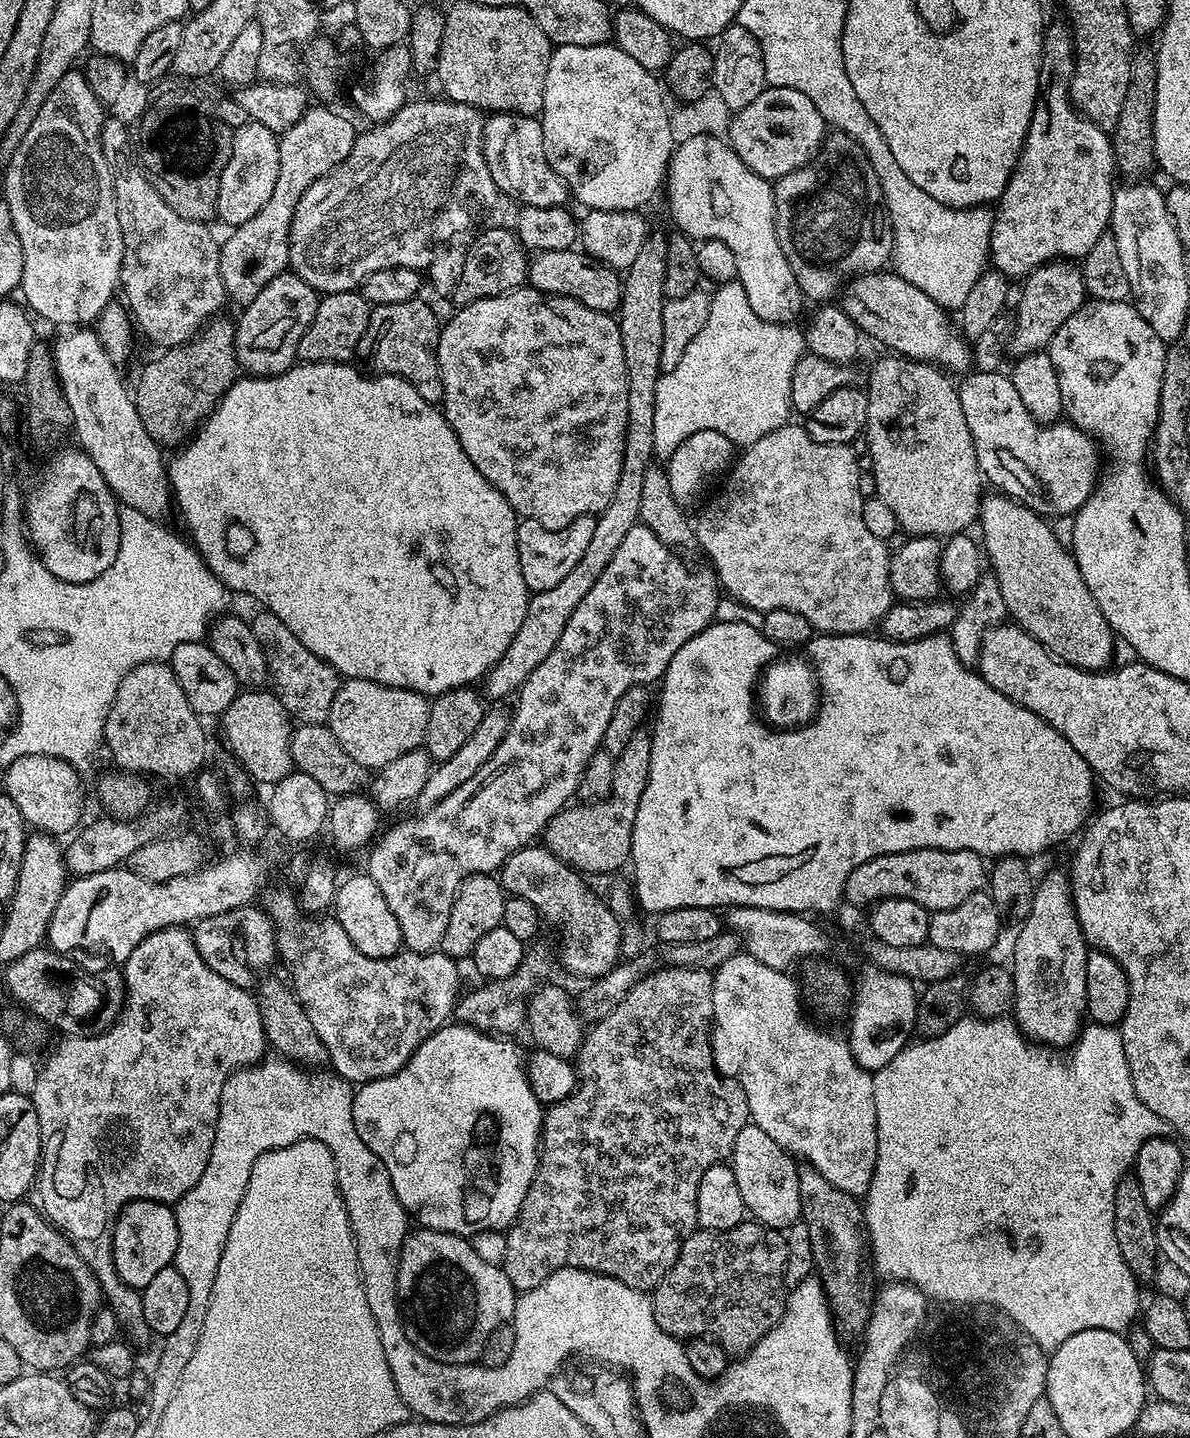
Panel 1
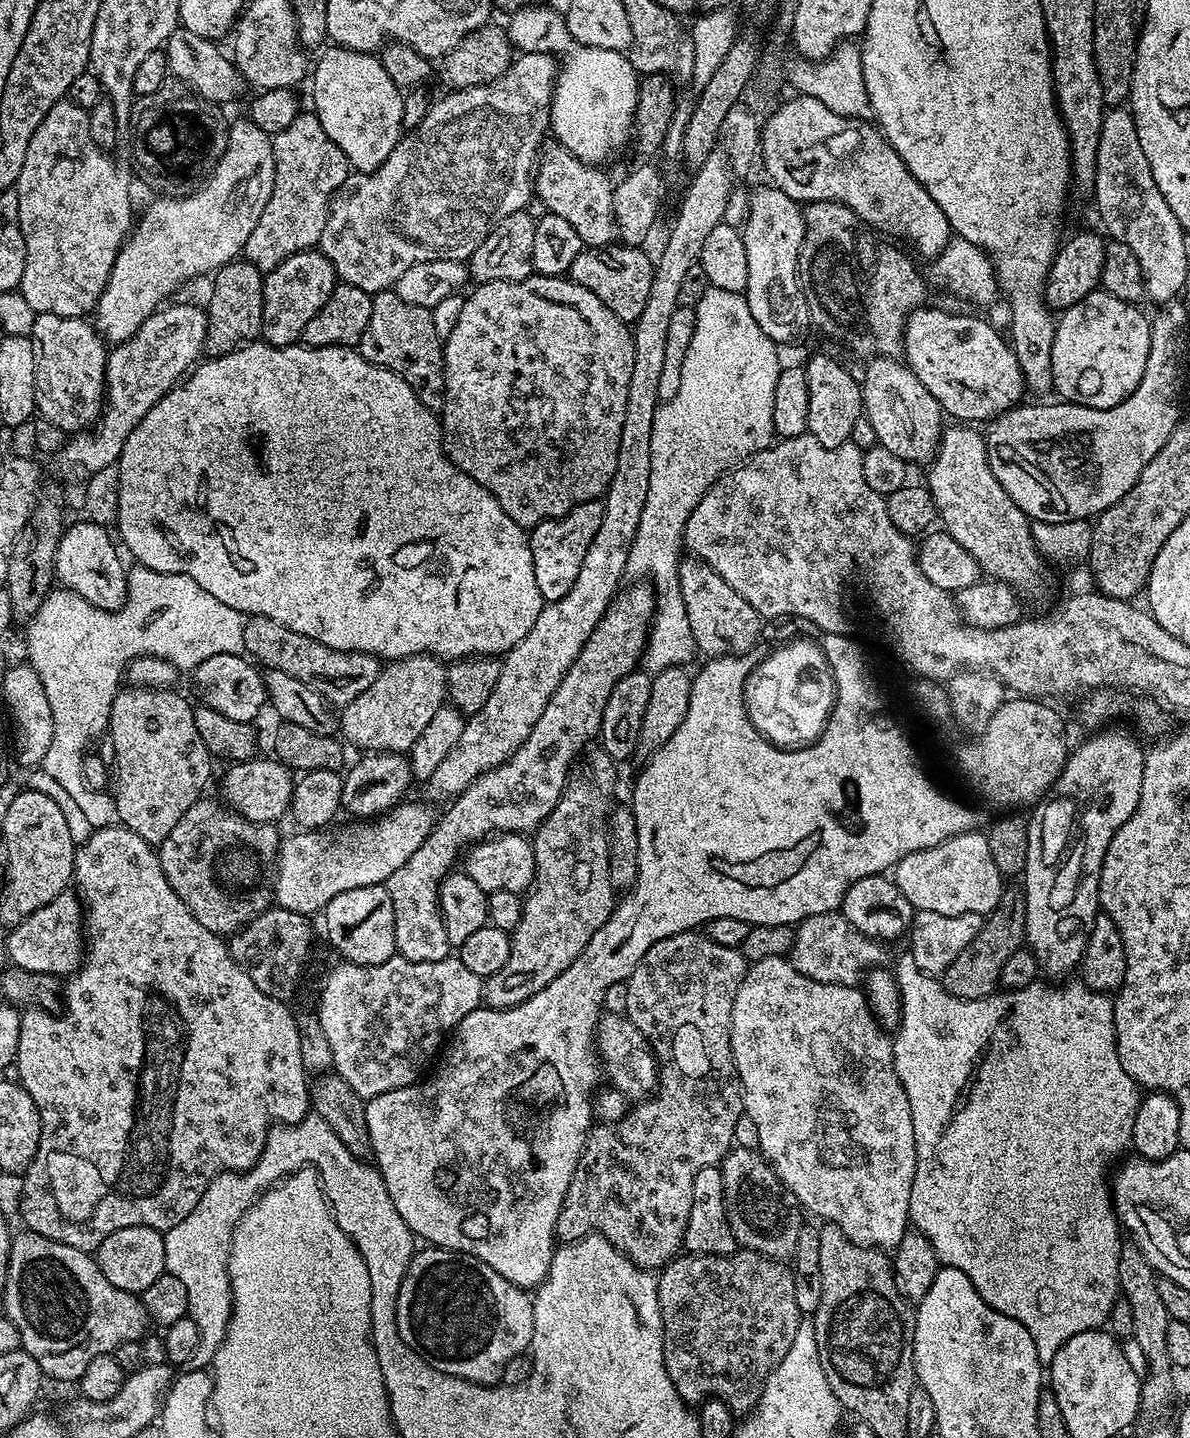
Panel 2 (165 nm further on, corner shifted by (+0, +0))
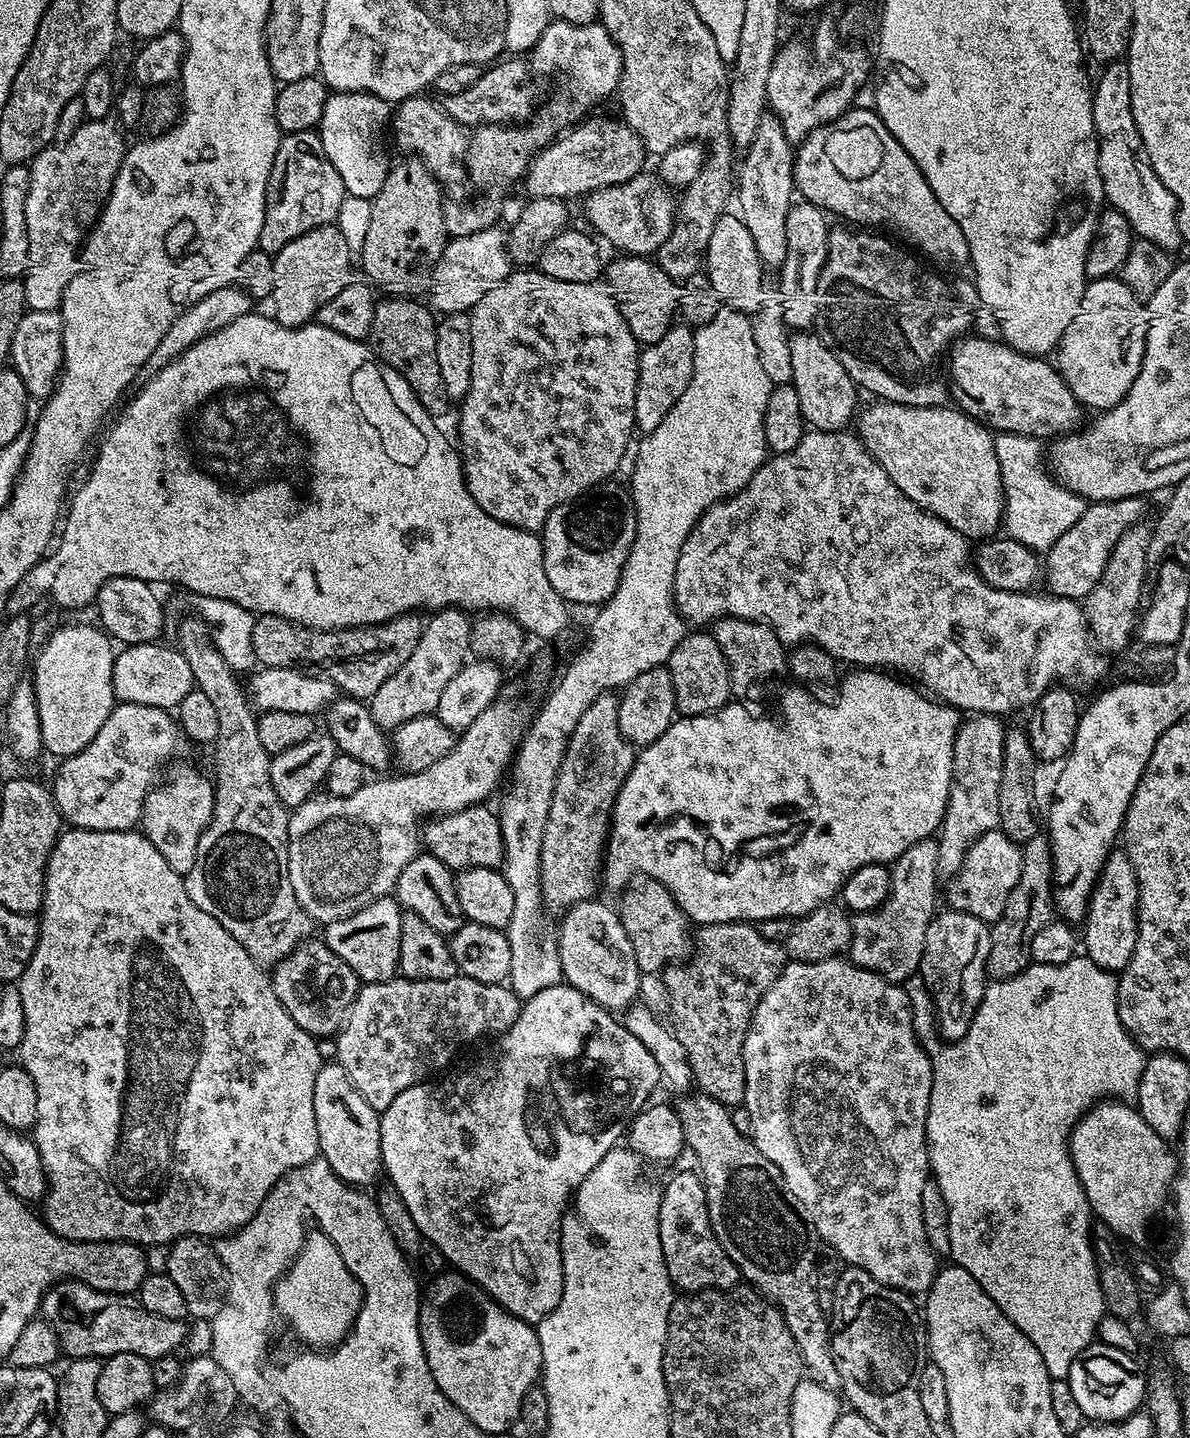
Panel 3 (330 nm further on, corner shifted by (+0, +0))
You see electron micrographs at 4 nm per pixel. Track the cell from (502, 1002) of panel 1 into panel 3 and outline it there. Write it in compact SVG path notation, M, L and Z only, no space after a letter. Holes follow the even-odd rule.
M603 692L598 694L598 698L594 698L594 703L588 707L586 714L582 714L582 718L578 718L578 722L572 731L572 737L568 739L568 745L564 751L564 757L560 763L560 769L556 775L554 782L554 798L550 798L550 814L546 818L546 834L542 834L542 862L540 863L540 893L544 896L545 905L549 909L560 908L559 910L567 910L575 904L583 900L591 900L597 895L596 884L602 880L602 865L604 862L604 853L608 843L608 829L612 823L612 808L616 805L618 794L622 790L622 786L626 782L626 778L630 774L630 770L634 766L638 755L637 749L622 734L622 730L618 730L618 706L620 705L620 697L616 692Z

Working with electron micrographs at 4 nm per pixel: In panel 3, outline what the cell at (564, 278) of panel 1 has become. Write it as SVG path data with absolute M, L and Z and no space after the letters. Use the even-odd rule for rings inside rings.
M620 254L617 260L607 261L606 280L608 276L607 291L618 306L622 318L630 326L636 343L647 346L658 342L666 330L670 330L678 316L680 302L680 289L677 281L666 274L655 259L646 256L633 256Z

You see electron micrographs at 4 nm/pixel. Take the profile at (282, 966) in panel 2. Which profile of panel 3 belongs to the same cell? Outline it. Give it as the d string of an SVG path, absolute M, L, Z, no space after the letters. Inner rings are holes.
M309 938L297 946L286 958L282 958L271 969L270 979L278 1002L306 1030L317 1038L335 1037L344 1020L348 1017L348 1007L354 1002L362 981L330 950L323 939Z

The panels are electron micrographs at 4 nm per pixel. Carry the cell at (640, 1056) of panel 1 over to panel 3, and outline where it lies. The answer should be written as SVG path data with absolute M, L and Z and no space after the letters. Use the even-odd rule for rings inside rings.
M735 920L697 927L692 955L687 960L664 969L662 977L668 991L666 1012L667 1015L672 1015L670 1029L682 1042L683 1049L689 1056L695 1087L703 1095L715 1097L717 1102L727 1106L743 1105L744 1091L748 1089L742 1058L744 1039L758 1002L776 981L785 963L786 949L781 941L766 938L757 930L755 923Z

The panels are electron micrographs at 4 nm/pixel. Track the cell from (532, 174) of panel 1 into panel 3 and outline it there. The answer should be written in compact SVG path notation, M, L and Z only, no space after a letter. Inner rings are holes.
M641 174L625 184L598 188L583 201L584 212L592 223L591 231L601 241L609 240L614 247L633 256L651 257L670 238L676 222L677 201L672 200L669 185L658 182L655 175Z

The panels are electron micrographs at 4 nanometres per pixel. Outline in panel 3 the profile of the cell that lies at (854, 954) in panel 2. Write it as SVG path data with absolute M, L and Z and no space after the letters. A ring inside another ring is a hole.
M935 839L919 840L914 846L905 848L904 853L891 865L890 892L884 905L872 912L861 912L851 917L852 941L848 944L847 955L852 963L882 978L897 982L907 982L909 978L917 975L922 950L926 946L926 930L930 926L932 917L938 911L938 905L936 905L937 866L938 846Z

